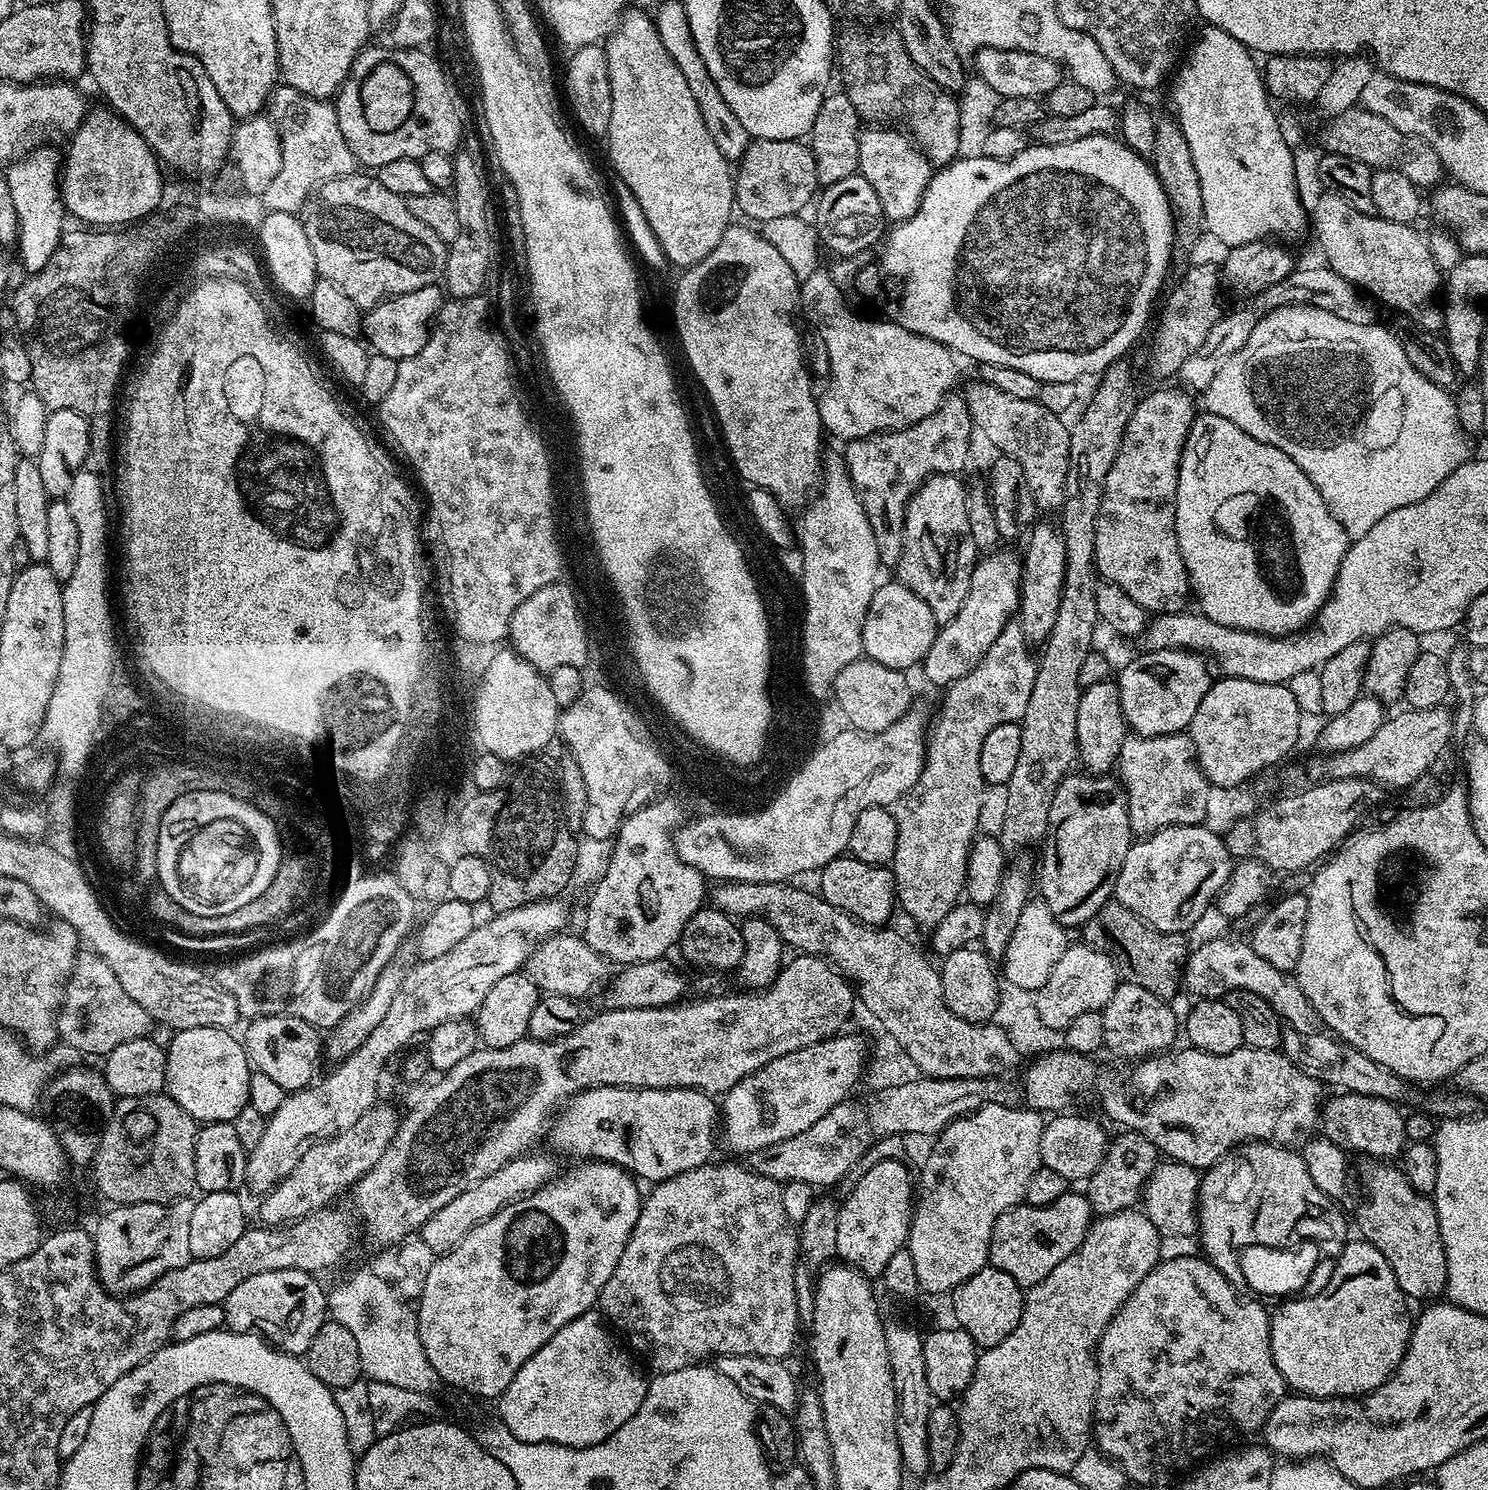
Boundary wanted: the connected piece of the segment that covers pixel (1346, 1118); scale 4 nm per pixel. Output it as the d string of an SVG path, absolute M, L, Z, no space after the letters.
M1332 1094L1332 1097L1329 1100L1327 1097L1322 1104L1322 1135L1343 1148L1345 1153L1361 1152L1359 1155L1364 1158L1391 1161L1399 1157L1406 1147L1405 1113L1396 1108L1399 1107L1393 1101L1366 1094Z

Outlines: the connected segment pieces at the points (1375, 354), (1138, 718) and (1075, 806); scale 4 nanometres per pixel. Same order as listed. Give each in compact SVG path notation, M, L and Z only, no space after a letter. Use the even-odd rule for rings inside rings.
M1291 304L1285 308L1276 308L1272 313L1266 314L1265 320L1254 326L1252 335L1248 341L1232 356L1224 359L1224 363L1214 374L1210 386L1202 393L1204 408L1218 414L1218 418L1226 418L1226 422L1234 422L1238 430L1246 430L1252 433L1254 438L1267 440L1270 446L1278 446L1284 449L1298 466L1307 472L1310 482L1322 494L1330 514L1343 528L1347 528L1349 537L1355 538L1366 534L1374 522L1379 522L1390 514L1390 510L1398 510L1402 506L1410 506L1422 498L1426 498L1445 480L1458 466L1469 459L1468 440L1464 437L1464 428L1460 425L1460 416L1456 413L1456 404L1453 393L1445 388L1434 386L1414 366L1410 364L1410 358L1406 358L1401 337L1392 332L1380 328L1379 323L1358 326L1358 322L1346 322L1346 318L1337 318L1330 314L1330 310L1318 310L1308 304Z
M1184 648L1144 650L1141 653L1137 660L1130 661L1121 670L1120 676L1115 677L1125 725L1138 736L1183 733L1212 685L1214 672L1209 661L1199 652L1187 652Z
M1069 774L1064 777L1054 794L1054 802L1050 802L1048 836L1052 840L1052 852L1056 857L1051 860L1044 856L1040 860L1040 870L1038 866L1039 899L1044 900L1046 906L1050 906L1050 914L1054 914L1054 918L1066 930L1079 929L1101 910L1106 896L1096 891L1122 870L1122 862L1126 862L1126 854L1134 843L1128 799L1119 779L1112 774L1076 775Z

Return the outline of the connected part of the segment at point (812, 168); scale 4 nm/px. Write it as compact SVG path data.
M753 139L744 157L738 161L737 168L740 169L735 169L734 172L734 204L752 220L767 222L774 218L784 218L786 215L799 216L808 203L812 204L817 199L818 189L821 187L812 149L800 140Z

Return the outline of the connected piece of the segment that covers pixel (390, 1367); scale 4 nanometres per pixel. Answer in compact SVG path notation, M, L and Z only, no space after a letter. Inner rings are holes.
M356 1272L349 1280L344 1280L336 1289L327 1293L328 1312L331 1319L337 1320L350 1334L354 1334L354 1342L358 1342L358 1358L360 1371L368 1380L390 1382L390 1386L402 1386L402 1390L431 1393L432 1388L441 1387L442 1381L436 1376L434 1366L426 1358L426 1350L422 1350L422 1342L416 1325L416 1313L413 1305L390 1283L387 1284L376 1272Z

